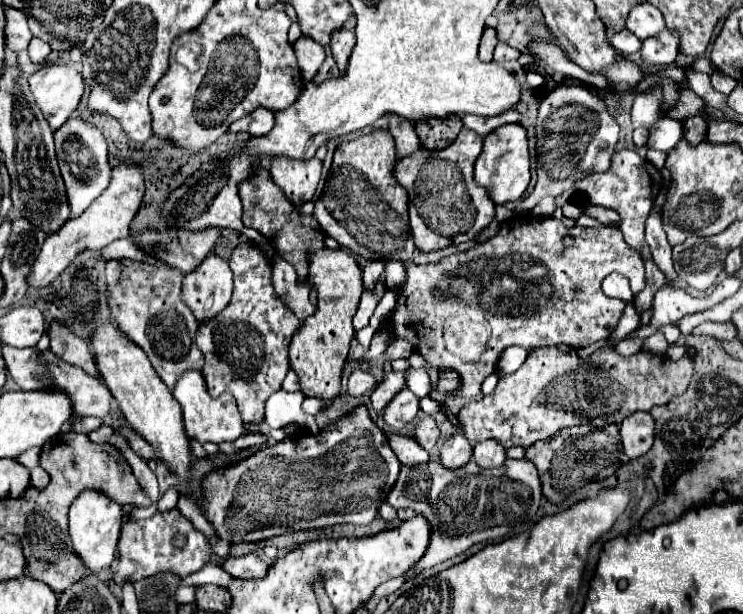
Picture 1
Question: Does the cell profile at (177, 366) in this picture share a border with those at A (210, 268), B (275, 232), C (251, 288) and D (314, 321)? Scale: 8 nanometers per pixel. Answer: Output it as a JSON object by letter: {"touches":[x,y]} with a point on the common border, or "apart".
{"A":{"touches":[185,304]},"B":"apart","C":{"touches":[199,348]},"D":"apart"}

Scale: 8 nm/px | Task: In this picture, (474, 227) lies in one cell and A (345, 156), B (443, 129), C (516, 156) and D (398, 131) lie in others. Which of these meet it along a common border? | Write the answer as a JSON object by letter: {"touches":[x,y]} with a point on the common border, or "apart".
{"A":{"touches":[407,195]},"B":{"touches":[444,147]},"C":{"touches":[474,179]},"D":{"touches":[409,155]}}

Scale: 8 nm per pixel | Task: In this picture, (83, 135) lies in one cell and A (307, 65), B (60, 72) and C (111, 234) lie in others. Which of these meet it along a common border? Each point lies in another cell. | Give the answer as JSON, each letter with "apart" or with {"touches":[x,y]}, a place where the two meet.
{"A":"apart","B":{"touches":[64,121]},"C":{"touches":[96,197]}}

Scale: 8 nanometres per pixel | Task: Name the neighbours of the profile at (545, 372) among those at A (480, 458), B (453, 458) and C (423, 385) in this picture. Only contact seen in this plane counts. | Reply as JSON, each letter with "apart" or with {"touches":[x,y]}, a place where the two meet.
{"A":{"touches":[494,440]},"B":{"touches":[469,441]},"C":"apart"}

